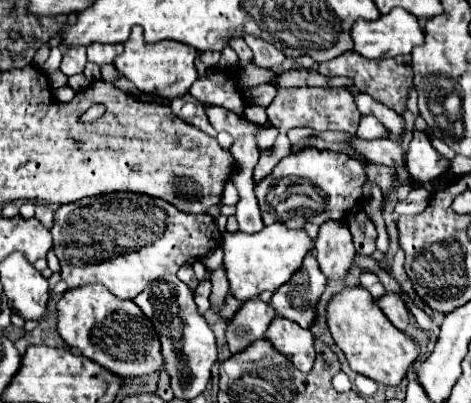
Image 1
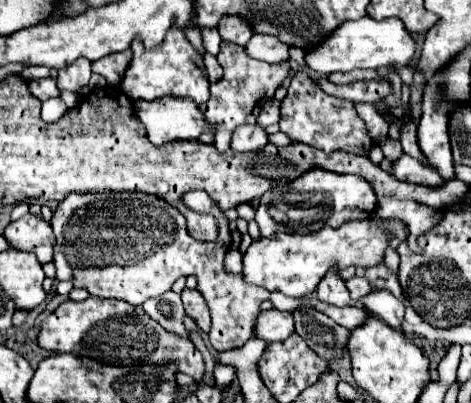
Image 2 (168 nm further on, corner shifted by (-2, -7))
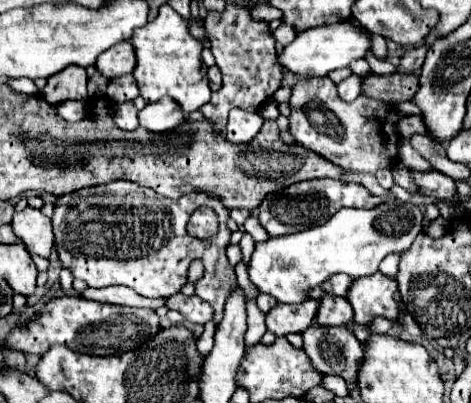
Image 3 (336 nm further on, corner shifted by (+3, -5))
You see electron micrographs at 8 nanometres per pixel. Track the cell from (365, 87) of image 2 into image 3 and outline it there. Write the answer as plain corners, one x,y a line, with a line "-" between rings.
393,72
393,74
383,74
383,76
369,74
363,78
363,94
369,98
385,100
389,104
413,100
417,86
419,86
417,74

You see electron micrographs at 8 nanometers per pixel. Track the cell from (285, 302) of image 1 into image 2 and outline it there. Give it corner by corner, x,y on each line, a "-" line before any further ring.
302,306
292,312
296,332
304,338
304,342
324,360
338,358
342,348
348,342
350,330
338,326
326,314
316,310
314,306

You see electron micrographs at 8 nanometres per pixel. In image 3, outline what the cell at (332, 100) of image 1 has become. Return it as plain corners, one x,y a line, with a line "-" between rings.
327,76
305,78
293,86
289,132
301,146
327,158
341,170
375,174
379,168
389,168
399,156
397,124
401,118
403,112
397,106
363,94
355,102
341,100
337,86

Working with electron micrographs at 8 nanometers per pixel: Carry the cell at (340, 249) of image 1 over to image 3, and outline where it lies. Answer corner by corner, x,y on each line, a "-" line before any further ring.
323,296
317,312
319,326
347,326
353,320
353,308
345,298

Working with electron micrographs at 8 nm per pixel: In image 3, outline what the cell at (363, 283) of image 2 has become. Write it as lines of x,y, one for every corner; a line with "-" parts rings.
335,274
333,278
327,278
321,288
325,294
333,294
333,296
345,296
349,284
353,282
353,278
345,276
345,274

